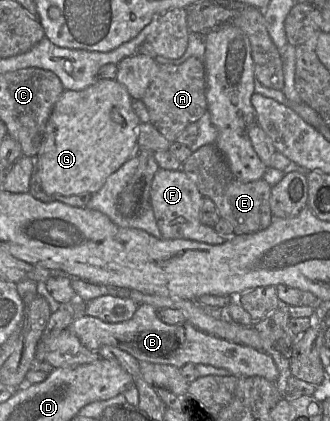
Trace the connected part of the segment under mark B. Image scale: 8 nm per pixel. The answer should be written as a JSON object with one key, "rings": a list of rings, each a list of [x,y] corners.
{"rings":[[[142,304],[130,320],[122,323],[106,323],[83,314],[75,318],[68,329],[91,351],[98,352],[103,346],[114,346],[129,353],[140,363],[172,365],[179,369],[186,364],[204,364],[226,369],[236,378],[260,376],[271,382],[277,380],[277,367],[272,357],[265,352],[210,336],[188,323],[167,325],[158,318],[157,313],[158,310],[153,306]]]}

